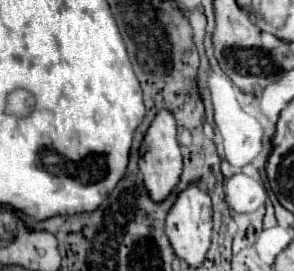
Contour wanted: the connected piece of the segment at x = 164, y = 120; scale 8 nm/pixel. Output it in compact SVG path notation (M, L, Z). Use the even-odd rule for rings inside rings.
M161 109L155 115L155 119L151 121L151 125L141 141L139 155L141 155L139 169L143 173L143 181L149 191L149 197L153 201L163 201L171 193L171 189L177 185L179 175L181 175L181 167L183 167L181 151L179 151L179 143L177 143L177 123L175 123L175 117L169 109Z

